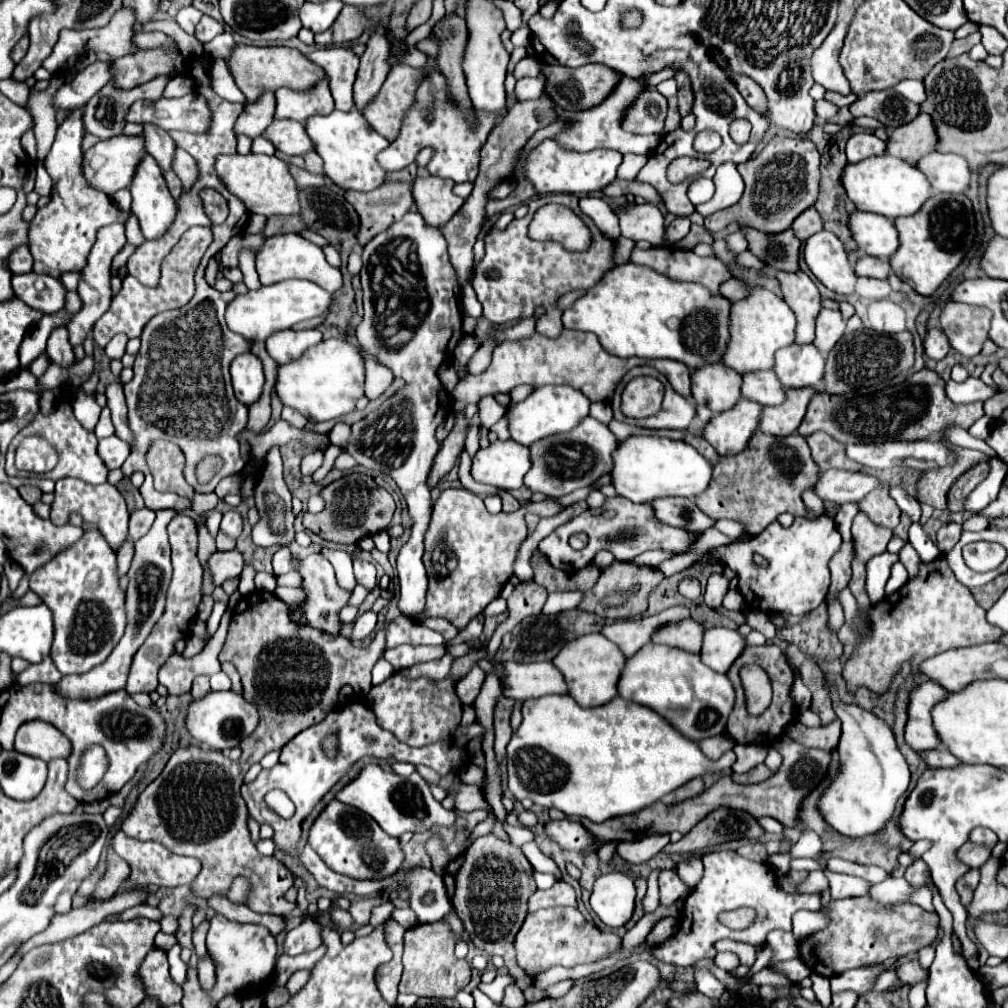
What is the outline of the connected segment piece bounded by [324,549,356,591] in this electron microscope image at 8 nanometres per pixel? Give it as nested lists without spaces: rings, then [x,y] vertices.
[[[324,549],[324,557],[332,563],[336,569],[336,579],[340,587],[352,591],[356,587],[356,579],[352,573],[352,553],[348,551],[334,551],[334,549]]]

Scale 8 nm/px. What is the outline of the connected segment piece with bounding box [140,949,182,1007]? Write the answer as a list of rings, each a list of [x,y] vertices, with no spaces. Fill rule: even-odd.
[[[152,949],[140,969],[140,975],[144,977],[144,985],[148,991],[148,997],[158,997],[162,1007],[170,1003],[178,1003],[182,999],[182,987],[178,987],[168,971],[168,959],[166,951]]]

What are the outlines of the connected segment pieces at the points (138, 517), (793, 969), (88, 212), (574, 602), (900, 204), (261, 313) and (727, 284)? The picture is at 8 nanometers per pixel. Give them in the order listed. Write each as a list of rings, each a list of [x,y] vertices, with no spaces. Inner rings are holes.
[[[138,509],[130,515],[130,539],[136,541],[140,539],[142,535],[148,533],[148,529],[152,527],[154,523],[154,511],[148,511],[148,509]]]
[[[790,959],[790,961],[784,961],[784,963],[776,963],[776,965],[770,965],[770,967],[780,967],[780,971],[788,971],[788,977],[798,983],[800,979],[808,977],[810,975],[810,969],[804,965],[802,959]]]
[[[84,107],[72,109],[72,113],[60,123],[56,141],[50,153],[44,159],[44,167],[50,173],[54,187],[52,199],[46,207],[38,209],[32,219],[32,235],[30,235],[30,253],[34,257],[34,271],[46,273],[52,277],[60,277],[64,271],[80,271],[86,263],[86,257],[96,241],[96,231],[110,223],[124,223],[128,213],[120,211],[110,197],[92,187],[82,171],[82,139],[84,139],[84,123],[82,123]]]
[[[581,591],[551,593],[548,595],[542,614],[558,615],[562,611],[577,608],[582,599],[583,593]]]
[[[892,155],[864,159],[854,165],[848,163],[844,169],[844,189],[848,191],[848,197],[856,203],[860,211],[878,213],[892,221],[898,217],[916,215],[932,195],[932,185],[928,183],[926,175],[922,175],[922,171],[914,165],[902,159],[894,159]]]
[[[288,279],[268,287],[260,287],[258,291],[248,291],[246,295],[236,295],[234,303],[228,305],[226,321],[232,331],[244,335],[244,339],[254,343],[254,341],[266,341],[272,333],[290,329],[300,321],[326,315],[332,309],[334,309],[332,293],[328,293],[326,289],[322,289],[312,281]]]
[[[732,277],[728,281],[724,281],[720,285],[720,293],[726,297],[726,299],[732,299],[732,301],[742,301],[750,295],[750,287],[744,279],[740,277]]]

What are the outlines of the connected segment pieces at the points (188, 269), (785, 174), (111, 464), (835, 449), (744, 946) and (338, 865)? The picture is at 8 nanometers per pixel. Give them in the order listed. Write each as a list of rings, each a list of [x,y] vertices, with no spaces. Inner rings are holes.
[[[192,227],[192,229],[188,229],[182,235],[182,239],[178,241],[176,249],[164,259],[164,273],[162,273],[160,285],[154,287],[154,289],[142,285],[136,277],[126,275],[122,279],[120,293],[112,297],[110,309],[102,315],[100,321],[96,321],[96,325],[93,327],[92,336],[96,344],[105,348],[106,343],[118,333],[124,333],[128,337],[140,337],[144,325],[154,315],[158,315],[162,311],[184,307],[192,299],[192,295],[196,291],[196,287],[194,287],[194,273],[196,273],[196,269],[200,265],[200,259],[206,253],[210,243],[212,243],[212,231],[208,227]]]
[[[786,137],[772,139],[758,157],[738,165],[740,175],[746,183],[746,191],[742,199],[728,209],[708,215],[704,227],[716,233],[720,231],[720,227],[726,227],[730,221],[736,221],[738,225],[750,225],[768,233],[788,229],[792,221],[802,211],[812,207],[816,201],[818,179],[820,179],[818,165],[820,165],[820,153],[812,141],[786,139]]]
[[[112,435],[112,437],[100,439],[98,455],[102,457],[102,461],[108,469],[118,469],[118,467],[122,467],[126,457],[130,455],[130,447],[128,447],[128,443],[124,443],[116,435]]]
[[[812,433],[806,437],[810,449],[812,449],[812,459],[818,463],[820,471],[828,471],[832,467],[836,469],[862,469],[858,463],[852,463],[844,455],[844,445],[832,439],[826,433]]]
[[[726,939],[726,941],[718,941],[714,947],[716,947],[718,953],[722,953],[722,951],[736,953],[738,959],[740,959],[740,965],[746,965],[746,967],[752,967],[754,961],[756,961],[756,949],[748,943],[738,943],[738,941]]]
[[[338,799],[330,801],[310,827],[308,845],[312,845],[332,871],[352,875],[352,879],[384,879],[396,873],[404,861],[404,853],[396,837],[386,835],[370,815],[352,805],[344,805]]]

